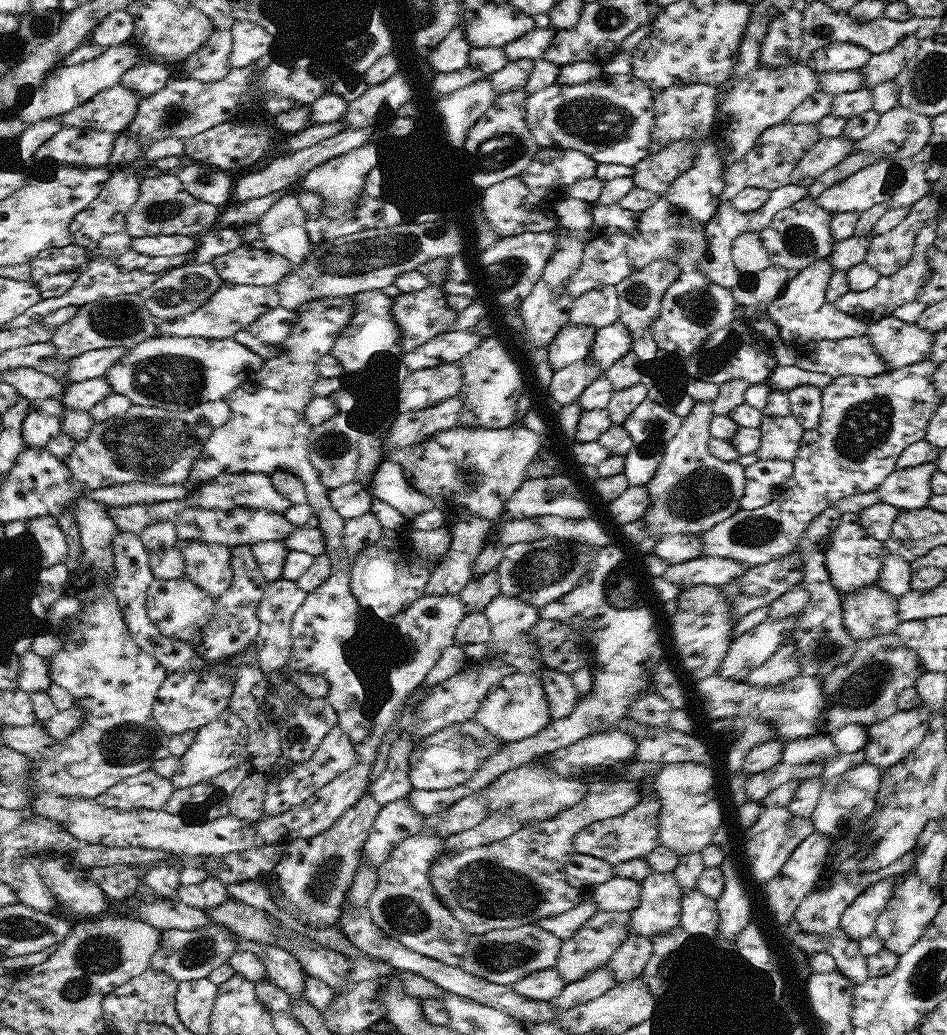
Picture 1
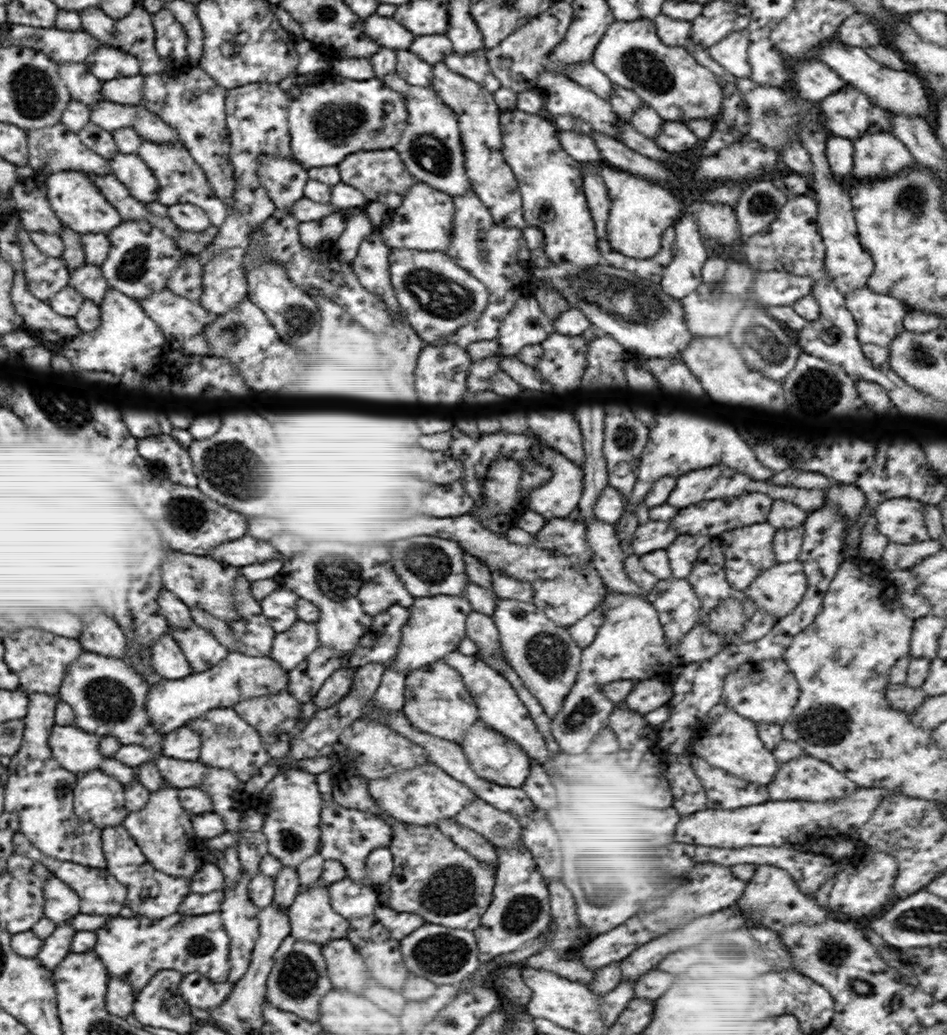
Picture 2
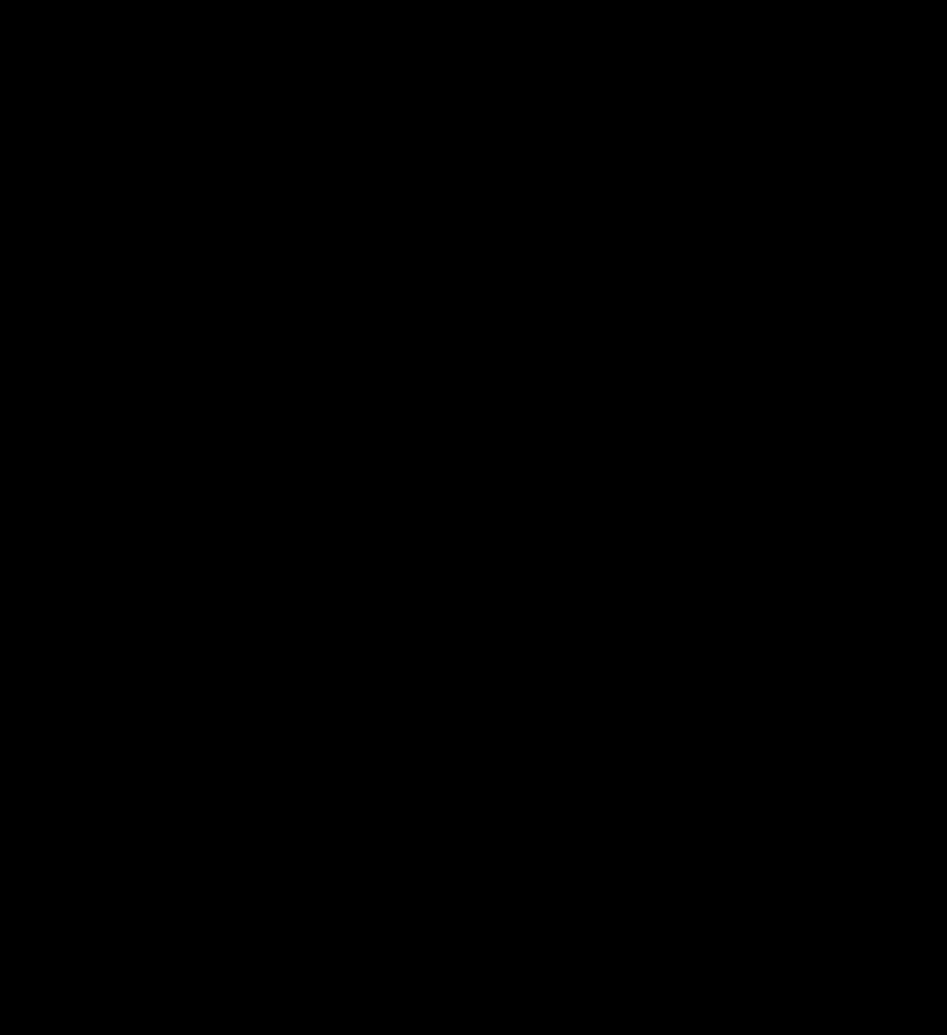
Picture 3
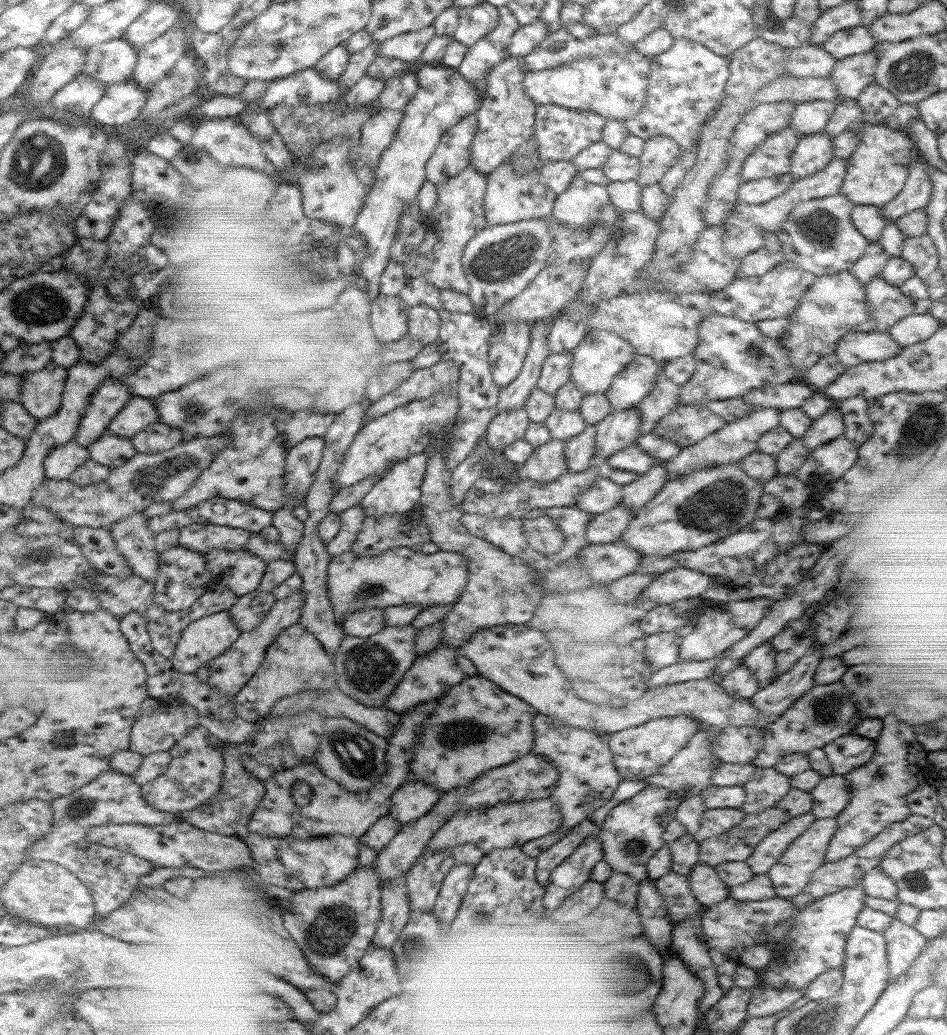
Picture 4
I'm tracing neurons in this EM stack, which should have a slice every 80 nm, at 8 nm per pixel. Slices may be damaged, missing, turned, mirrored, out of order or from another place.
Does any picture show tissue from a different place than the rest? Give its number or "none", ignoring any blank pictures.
none

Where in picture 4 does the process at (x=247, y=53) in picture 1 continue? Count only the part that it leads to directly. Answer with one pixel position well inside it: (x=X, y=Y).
(x=217, y=5)

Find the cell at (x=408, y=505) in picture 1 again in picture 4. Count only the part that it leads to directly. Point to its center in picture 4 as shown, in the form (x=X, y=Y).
(x=397, y=492)

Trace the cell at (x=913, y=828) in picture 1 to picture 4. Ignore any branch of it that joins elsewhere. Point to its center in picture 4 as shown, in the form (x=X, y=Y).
(x=900, y=764)

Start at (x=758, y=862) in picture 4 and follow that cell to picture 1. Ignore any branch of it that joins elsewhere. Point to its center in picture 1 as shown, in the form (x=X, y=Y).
(x=758, y=856)

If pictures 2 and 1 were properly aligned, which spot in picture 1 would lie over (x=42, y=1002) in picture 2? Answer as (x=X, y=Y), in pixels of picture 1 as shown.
(x=868, y=1023)

